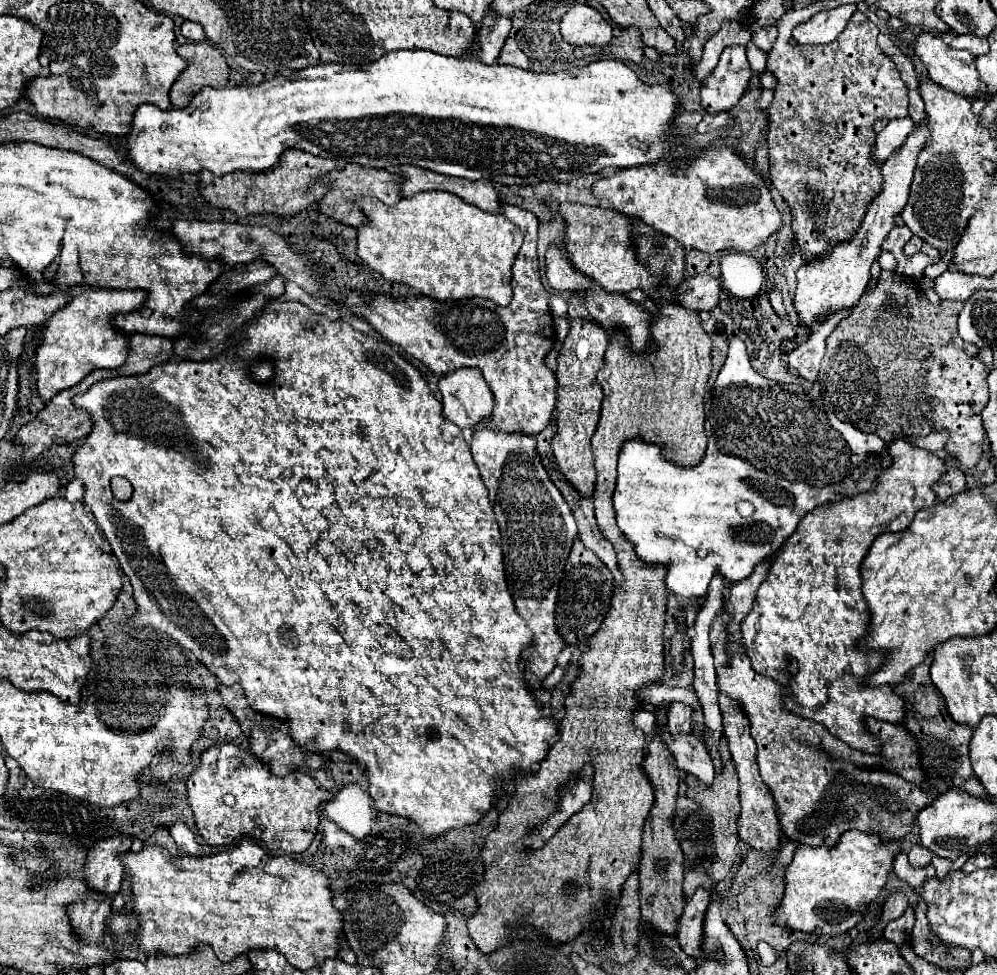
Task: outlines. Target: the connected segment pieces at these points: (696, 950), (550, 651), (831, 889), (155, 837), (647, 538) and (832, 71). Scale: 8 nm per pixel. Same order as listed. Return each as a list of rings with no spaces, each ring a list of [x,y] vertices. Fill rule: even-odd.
[[[698,888],[694,896],[690,896],[684,904],[684,912],[680,916],[676,938],[682,950],[694,958],[700,956],[700,940],[702,940],[702,922],[704,912],[710,904],[710,892]]]
[[[484,418],[474,428],[470,450],[490,492],[494,516],[500,526],[506,582],[516,612],[534,632],[532,642],[522,654],[524,668],[538,678],[546,678],[556,666],[556,656],[568,646],[556,628],[556,600],[564,562],[576,540],[576,520],[538,456],[536,436],[524,432],[496,432],[492,420]],[[534,652],[540,654],[540,660],[532,658]]]
[[[848,830],[834,848],[798,846],[792,862],[784,868],[784,896],[772,906],[772,916],[780,928],[806,934],[836,936],[854,928],[864,904],[874,900],[886,882],[894,856],[902,850],[900,842],[882,844],[876,834]]]
[[[164,828],[164,830],[156,830],[156,832],[146,840],[146,844],[160,844],[160,846],[168,848],[168,852],[170,852],[172,856],[178,856],[176,842],[170,838],[170,832],[168,832],[166,828]]]
[[[732,338],[730,340],[728,358],[726,358],[726,362],[724,362],[724,366],[722,366],[722,370],[720,370],[720,374],[718,374],[710,394],[708,394],[708,400],[706,400],[706,424],[704,424],[704,428],[706,428],[706,434],[708,434],[708,448],[706,448],[704,458],[698,464],[694,464],[694,466],[680,466],[674,460],[666,458],[664,456],[664,446],[660,446],[660,444],[648,444],[646,440],[640,440],[640,438],[626,440],[622,444],[622,448],[620,448],[620,454],[618,454],[618,478],[616,478],[616,488],[614,488],[614,496],[612,496],[618,528],[626,536],[626,540],[630,540],[634,544],[634,550],[636,550],[638,558],[642,562],[646,562],[646,564],[662,564],[662,566],[666,566],[666,586],[668,586],[668,590],[672,594],[684,596],[684,598],[688,598],[688,596],[704,596],[706,590],[708,590],[708,584],[710,584],[710,580],[712,580],[712,576],[716,572],[726,576],[728,582],[738,582],[738,580],[748,578],[758,562],[762,562],[764,558],[768,558],[768,556],[772,556],[774,552],[780,550],[784,540],[796,530],[798,522],[806,516],[806,512],[814,510],[820,504],[838,502],[844,496],[852,496],[852,494],[860,494],[864,490],[870,490],[872,480],[876,478],[876,472],[872,468],[866,470],[866,476],[860,482],[852,482],[850,474],[852,474],[854,466],[858,466],[866,458],[866,452],[884,454],[884,440],[880,440],[878,436],[860,432],[854,424],[842,422],[838,416],[832,416],[832,412],[828,412],[828,408],[824,408],[822,398],[812,398],[800,384],[782,384],[782,382],[768,380],[768,378],[760,376],[752,368],[752,364],[748,360],[746,346],[744,346],[744,342],[740,338]],[[740,500],[748,500],[754,506],[754,514],[752,516],[742,518],[736,512],[736,504]]]
[[[788,10],[786,16],[778,20],[778,38],[772,46],[772,52],[768,52],[766,68],[778,78],[774,100],[768,106],[768,154],[772,182],[792,208],[792,230],[804,258],[810,262],[814,256],[826,252],[832,244],[848,240],[860,226],[868,202],[878,194],[882,184],[882,164],[872,162],[872,150],[876,146],[876,132],[872,126],[880,118],[898,118],[908,114],[908,88],[902,82],[896,64],[890,62],[890,58],[884,56],[884,52],[878,48],[876,36],[880,30],[866,14],[856,10],[848,20],[844,32],[840,32],[832,44],[790,46],[786,22],[790,22],[788,14],[794,12],[796,10]]]

